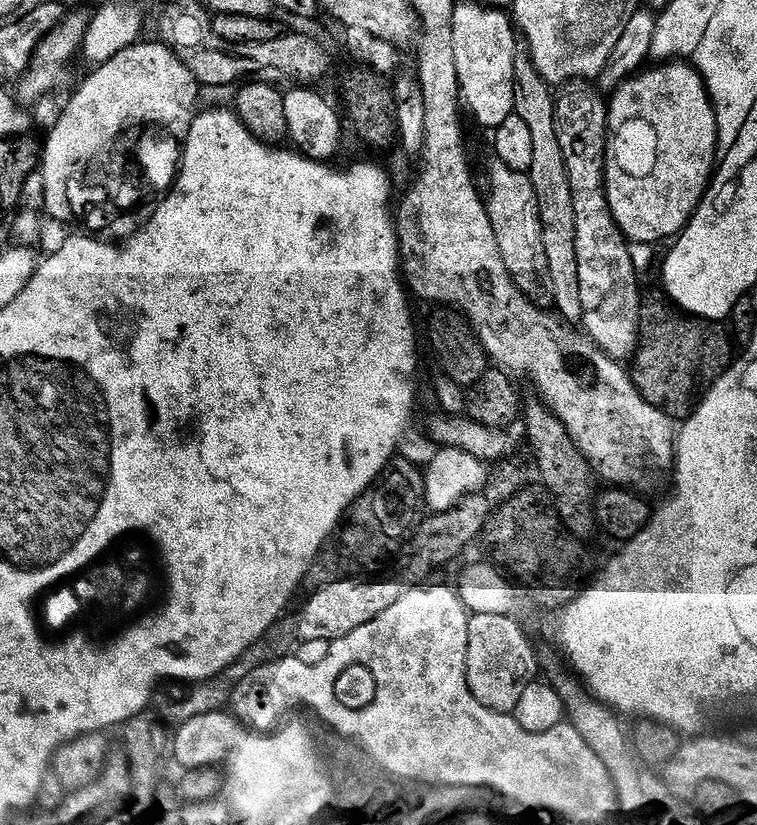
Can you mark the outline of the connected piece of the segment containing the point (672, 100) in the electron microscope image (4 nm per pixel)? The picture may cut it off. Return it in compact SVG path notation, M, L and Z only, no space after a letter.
M680 58L653 65L653 68L641 67L610 93L604 156L605 198L614 222L629 241L651 245L656 240L675 237L684 227L696 203L704 196L718 160L716 111L704 79L691 63Z

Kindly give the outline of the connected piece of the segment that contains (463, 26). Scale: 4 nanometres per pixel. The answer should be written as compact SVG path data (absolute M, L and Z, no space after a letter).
M457 3L452 10L454 70L460 83L460 96L468 103L477 122L494 130L502 118L513 115L514 60L517 29L507 11L483 8L480 4Z

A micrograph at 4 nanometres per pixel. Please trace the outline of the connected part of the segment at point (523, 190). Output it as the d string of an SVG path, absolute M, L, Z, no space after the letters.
M491 159L488 166L488 196L486 192L486 207L490 226L494 226L494 238L498 238L498 250L502 254L502 262L506 262L506 270L512 275L517 288L528 290L532 284L532 271L545 263L542 246L542 230L540 229L538 199L534 194L529 176L521 169L506 166L498 159Z

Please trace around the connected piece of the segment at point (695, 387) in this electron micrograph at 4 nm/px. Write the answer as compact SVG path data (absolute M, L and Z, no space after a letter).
M648 299L641 303L636 350L630 356L630 375L638 394L642 394L650 406L677 414L693 403L705 382L715 380L728 367L734 348L732 352L723 323L685 314L671 303L665 303Z

